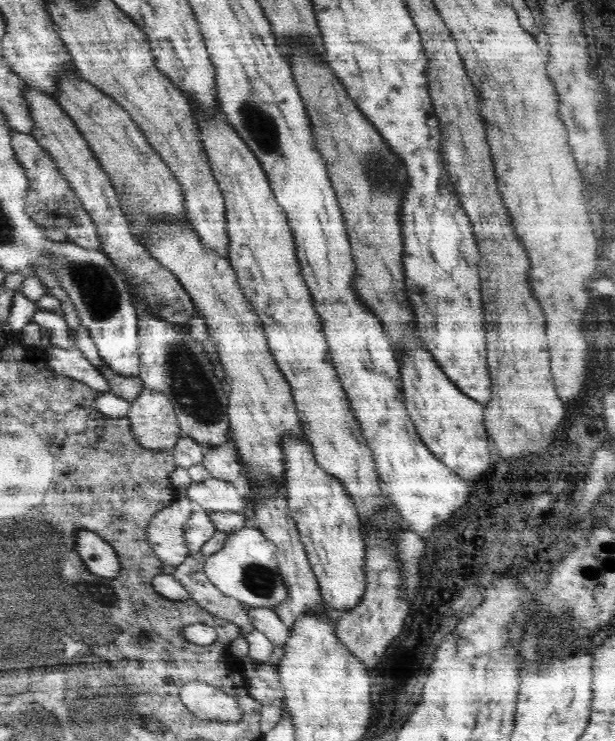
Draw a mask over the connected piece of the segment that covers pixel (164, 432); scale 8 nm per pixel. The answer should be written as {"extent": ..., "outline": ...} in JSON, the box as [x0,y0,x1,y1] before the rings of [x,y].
{"extent":[127,390,184,449],"outline":[[[142,390],[131,402],[127,417],[136,441],[146,449],[173,449],[178,437],[184,435],[175,410],[164,393]]]}

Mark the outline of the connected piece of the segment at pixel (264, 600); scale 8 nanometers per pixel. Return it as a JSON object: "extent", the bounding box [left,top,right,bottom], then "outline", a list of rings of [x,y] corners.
{"extent":[203,527,288,611],"outline":[[[246,527],[228,534],[229,538],[217,554],[207,556],[203,572],[227,597],[248,605],[274,611],[288,598],[288,589],[281,578],[276,546],[258,528]]]}

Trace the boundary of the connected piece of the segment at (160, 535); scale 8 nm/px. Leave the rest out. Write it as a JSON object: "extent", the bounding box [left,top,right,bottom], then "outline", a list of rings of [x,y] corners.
{"extent":[147,493,194,567],"outline":[[[177,493],[175,501],[154,515],[147,528],[153,552],[166,566],[178,567],[191,554],[184,536],[184,526],[192,516],[194,501],[187,493]]]}

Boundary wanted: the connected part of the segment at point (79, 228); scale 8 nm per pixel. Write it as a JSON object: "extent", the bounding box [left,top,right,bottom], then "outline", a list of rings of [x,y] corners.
{"extent":[11,131,102,251],"outline":[[[15,131],[11,134],[11,147],[15,152],[15,158],[22,165],[28,177],[29,185],[25,198],[25,210],[30,218],[46,229],[58,228],[58,230],[62,230],[68,241],[72,241],[86,250],[102,251],[100,237],[96,233],[96,224],[46,149],[42,148],[32,135]]]}

